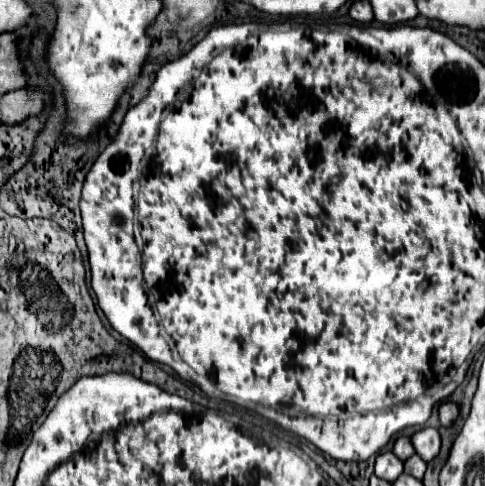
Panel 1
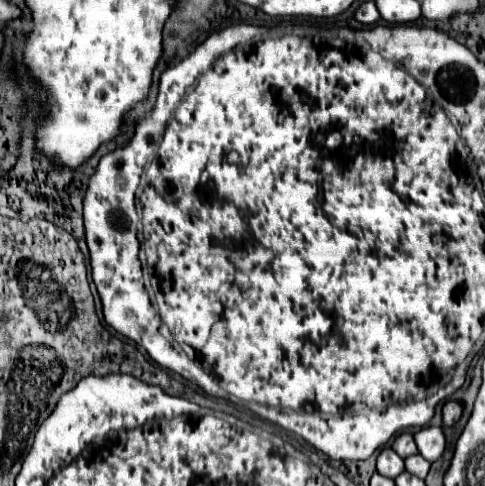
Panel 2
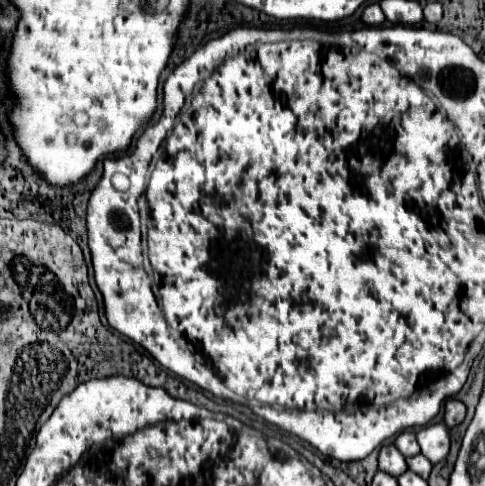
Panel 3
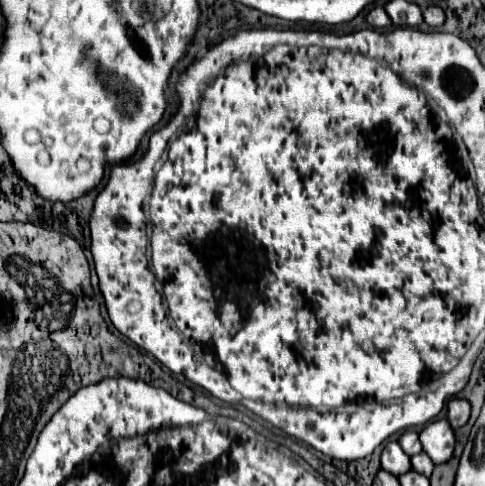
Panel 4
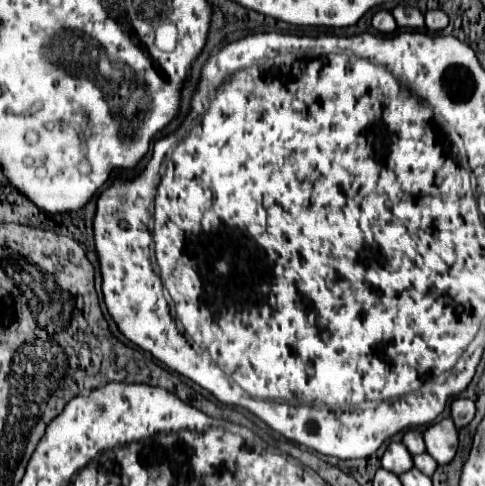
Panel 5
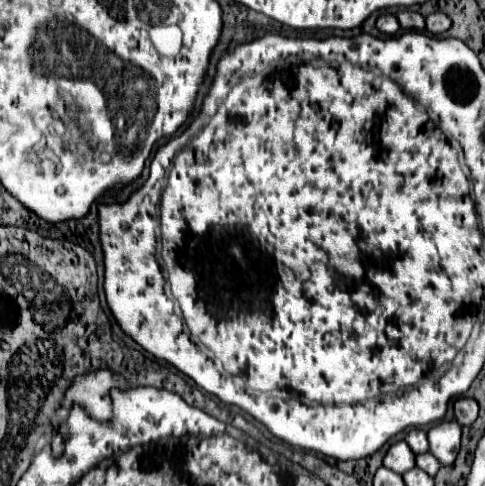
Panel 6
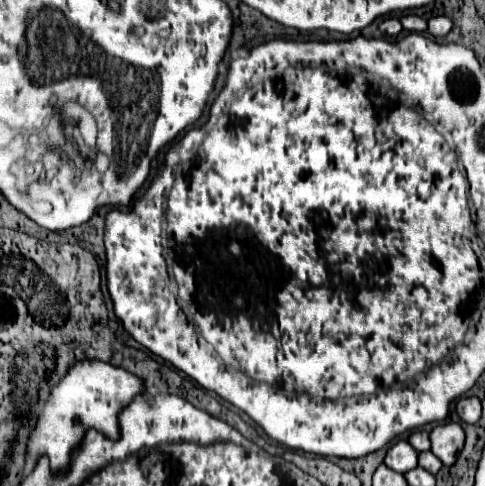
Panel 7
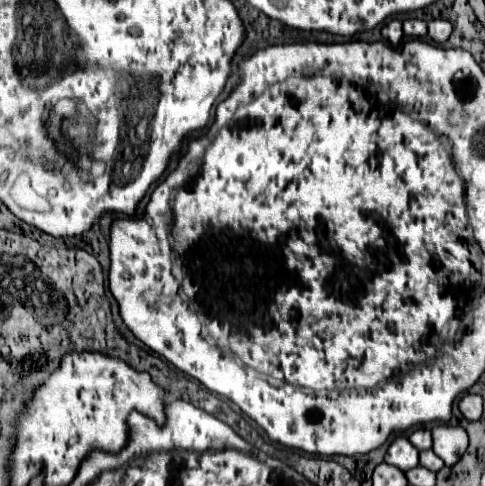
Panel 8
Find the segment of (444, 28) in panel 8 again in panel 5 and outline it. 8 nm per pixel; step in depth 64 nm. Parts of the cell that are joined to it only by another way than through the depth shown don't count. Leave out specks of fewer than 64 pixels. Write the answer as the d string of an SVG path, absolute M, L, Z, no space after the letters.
M432 10L432 12L426 12L424 14L426 18L426 28L432 30L432 32L438 32L438 30L444 30L448 26L448 16L442 12L442 10Z

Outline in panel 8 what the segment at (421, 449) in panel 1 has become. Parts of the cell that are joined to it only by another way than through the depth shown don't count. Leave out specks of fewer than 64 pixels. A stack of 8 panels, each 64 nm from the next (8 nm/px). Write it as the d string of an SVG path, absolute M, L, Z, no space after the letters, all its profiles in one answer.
M438 424L432 428L432 450L444 460L446 466L456 464L468 448L468 434L462 426Z

